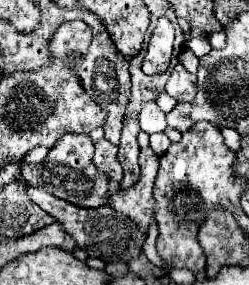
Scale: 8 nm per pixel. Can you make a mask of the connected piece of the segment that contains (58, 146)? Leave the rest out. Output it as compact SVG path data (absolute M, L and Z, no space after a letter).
M87 133L63 135L37 165L23 165L21 173L27 185L35 185L59 199L75 203L79 207L103 207L109 205L109 179L93 165L95 145Z

